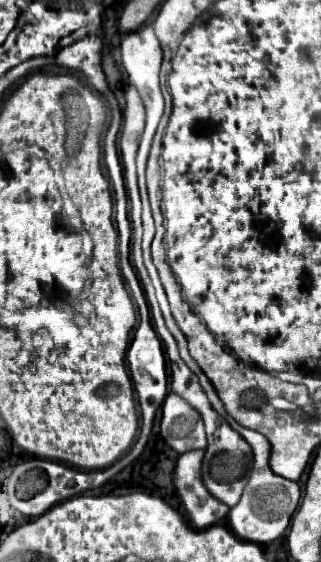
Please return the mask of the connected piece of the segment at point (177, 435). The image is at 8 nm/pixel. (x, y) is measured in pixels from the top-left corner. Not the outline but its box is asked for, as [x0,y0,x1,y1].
[161,393,207,453]

